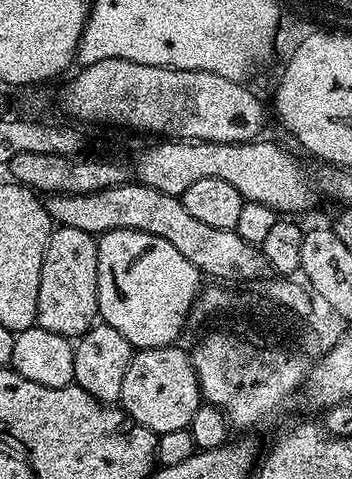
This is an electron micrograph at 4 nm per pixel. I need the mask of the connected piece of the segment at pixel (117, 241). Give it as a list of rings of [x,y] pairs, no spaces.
[[[114,229],[99,236],[98,269],[96,270],[96,309],[99,318],[109,323],[133,349],[145,347],[170,347],[184,331],[188,314],[193,314],[196,300],[202,290],[202,276],[198,268],[190,265],[170,241],[154,237],[154,233],[142,233],[138,229]]]

